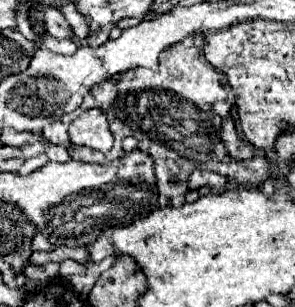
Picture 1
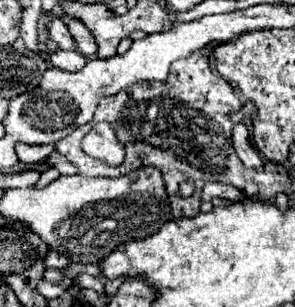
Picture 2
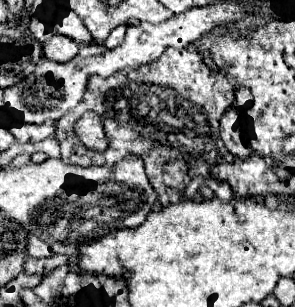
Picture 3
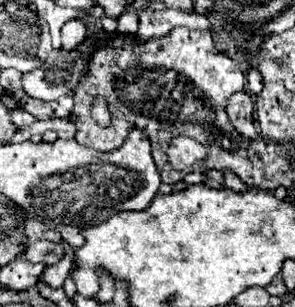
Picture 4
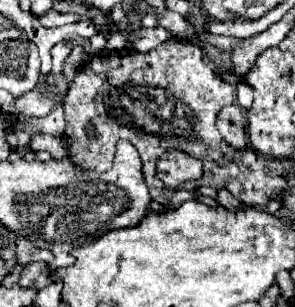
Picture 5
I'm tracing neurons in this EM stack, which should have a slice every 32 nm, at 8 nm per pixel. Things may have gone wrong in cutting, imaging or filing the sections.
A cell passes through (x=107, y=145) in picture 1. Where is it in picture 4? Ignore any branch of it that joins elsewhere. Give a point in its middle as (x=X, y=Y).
(x=101, y=116)

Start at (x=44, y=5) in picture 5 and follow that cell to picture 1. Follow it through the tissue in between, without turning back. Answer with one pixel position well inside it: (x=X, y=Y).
(x=58, y=27)

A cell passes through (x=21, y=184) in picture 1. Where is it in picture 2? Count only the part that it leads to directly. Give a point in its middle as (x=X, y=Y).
(x=87, y=219)

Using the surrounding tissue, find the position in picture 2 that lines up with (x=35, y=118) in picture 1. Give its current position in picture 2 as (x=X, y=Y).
(x=46, y=133)

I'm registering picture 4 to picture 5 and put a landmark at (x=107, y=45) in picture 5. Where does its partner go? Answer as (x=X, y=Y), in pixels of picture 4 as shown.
(x=118, y=27)

